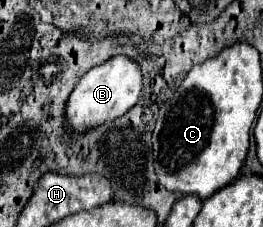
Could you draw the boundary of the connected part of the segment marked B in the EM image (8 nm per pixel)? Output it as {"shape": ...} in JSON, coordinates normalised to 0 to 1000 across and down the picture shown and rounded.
{"shape":[[[426,247],[418,264],[357,291],[342,317],[327,317],[304,344],[274,423],[259,432],[251,537],[289,573],[342,573],[403,537],[426,537],[433,520],[456,520],[525,458],[540,423],[540,370],[548,370],[540,300],[510,256]]]}

